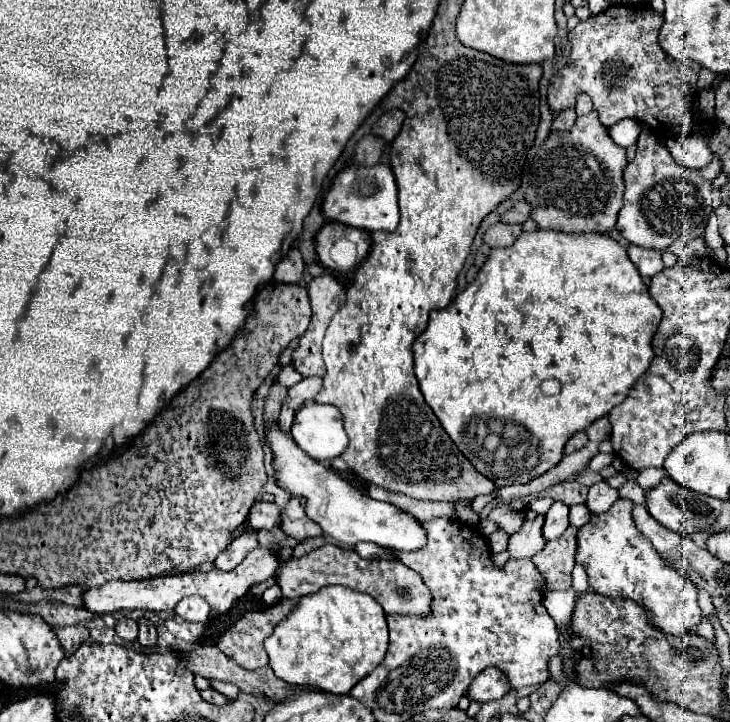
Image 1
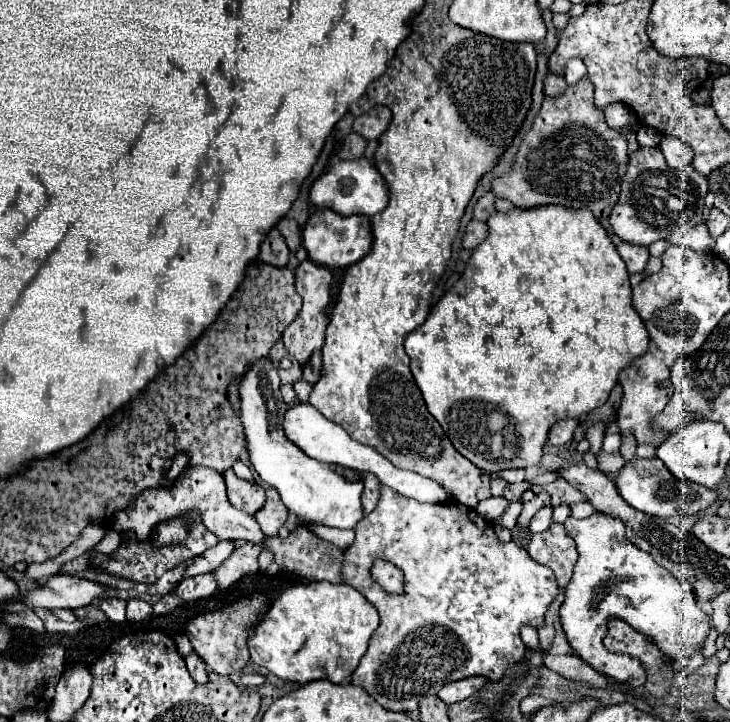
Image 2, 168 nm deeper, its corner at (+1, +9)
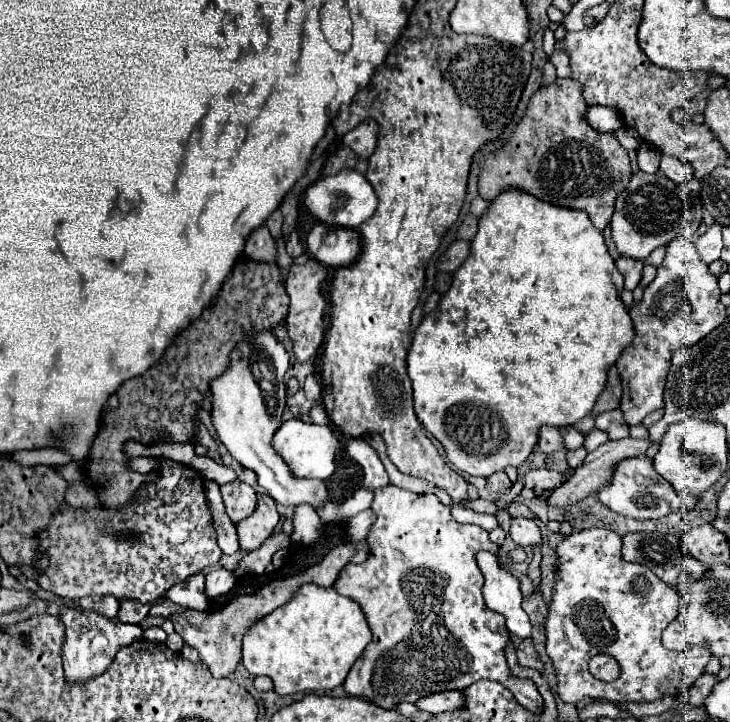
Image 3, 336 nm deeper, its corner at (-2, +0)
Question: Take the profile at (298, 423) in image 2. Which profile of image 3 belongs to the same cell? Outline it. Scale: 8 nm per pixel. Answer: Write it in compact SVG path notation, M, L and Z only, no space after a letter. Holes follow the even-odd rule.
M301 419L285 421L273 437L273 447L297 477L309 477L309 479L331 477L337 471L343 455L341 441L337 439L337 435L329 425L315 425Z

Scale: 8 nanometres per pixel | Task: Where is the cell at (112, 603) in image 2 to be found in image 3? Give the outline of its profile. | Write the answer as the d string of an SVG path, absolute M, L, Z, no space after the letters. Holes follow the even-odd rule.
M101 597L101 599L79 599L77 605L81 609L91 609L97 611L99 615L107 615L109 619L117 617L119 611L119 601L115 601L113 597Z

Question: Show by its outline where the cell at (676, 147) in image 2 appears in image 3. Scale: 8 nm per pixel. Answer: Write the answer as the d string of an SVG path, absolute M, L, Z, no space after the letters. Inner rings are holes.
M663 155L661 157L661 167L659 167L669 179L677 183L687 183L693 179L693 169L687 163L681 163L679 159L673 159L673 155Z

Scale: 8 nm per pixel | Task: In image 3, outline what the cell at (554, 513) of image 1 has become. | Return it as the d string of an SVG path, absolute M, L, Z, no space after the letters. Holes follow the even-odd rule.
M517 517L511 521L511 537L521 547L535 547L535 545L541 545L543 541L541 529L537 527L537 523L525 517Z

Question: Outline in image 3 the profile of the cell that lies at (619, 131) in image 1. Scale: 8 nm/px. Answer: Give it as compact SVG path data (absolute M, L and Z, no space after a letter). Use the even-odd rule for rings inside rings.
M589 107L587 119L589 119L591 127L597 131L613 133L619 127L623 127L623 121L621 121L619 113L613 111L613 107Z

